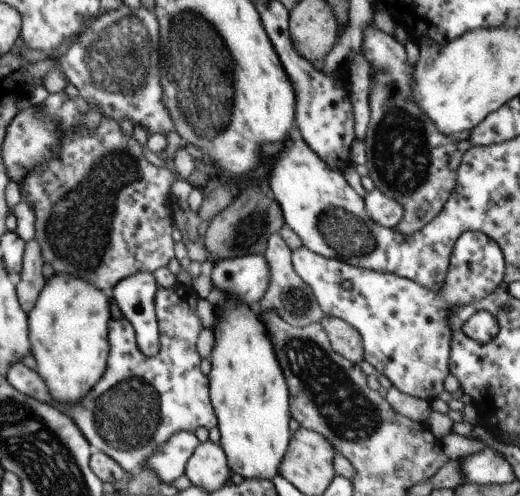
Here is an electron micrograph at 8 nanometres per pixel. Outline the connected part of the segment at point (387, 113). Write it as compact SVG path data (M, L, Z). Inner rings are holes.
M376 26L366 27L363 32L362 52L371 64L372 88L369 92L370 120L365 136L366 166L376 189L393 198L403 208L400 222L395 226L404 237L421 231L443 208L457 181L457 170L464 153L473 146L471 132L462 131L452 135L442 134L432 120L413 101L413 72L415 65L408 62L404 43Z

